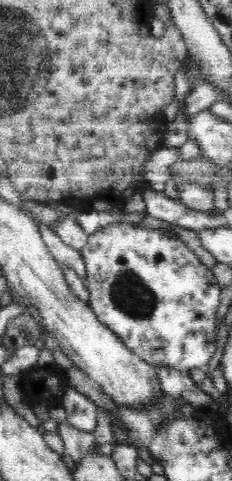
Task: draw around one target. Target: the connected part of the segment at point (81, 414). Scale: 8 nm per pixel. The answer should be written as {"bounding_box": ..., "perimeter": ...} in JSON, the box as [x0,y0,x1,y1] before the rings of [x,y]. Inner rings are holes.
{"bounding_box":[61,385,97,432],"perimeter":[[[65,385],[64,396],[61,399],[65,419],[71,416],[71,426],[84,432],[92,432],[97,428],[97,405],[94,400],[81,394],[72,385]]]}

